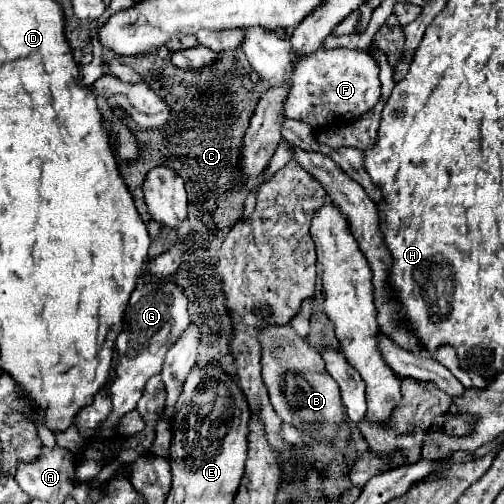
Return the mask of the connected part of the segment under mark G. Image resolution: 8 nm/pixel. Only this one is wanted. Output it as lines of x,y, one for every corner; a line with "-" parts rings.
151,281
139,283
137,289
131,293
131,299
125,309
123,317
123,331
117,337
117,351
119,351
119,367
117,367
117,381
109,387
109,395
113,399
113,411
107,421
97,431
97,437
107,439
113,435
119,419
135,409
137,401
141,399
143,387
149,377
157,375
163,365
163,357
167,349
177,341
181,331
189,325
187,313
189,299
183,287
173,287
173,281

